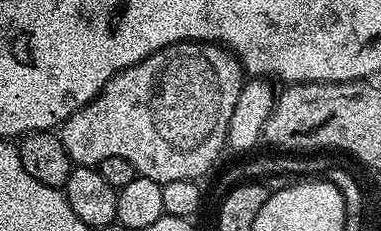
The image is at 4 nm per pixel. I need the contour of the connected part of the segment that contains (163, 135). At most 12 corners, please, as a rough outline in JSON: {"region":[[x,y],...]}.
{"region":[[168,44],[60,125],[78,166],[163,185],[227,147],[238,57]]}

